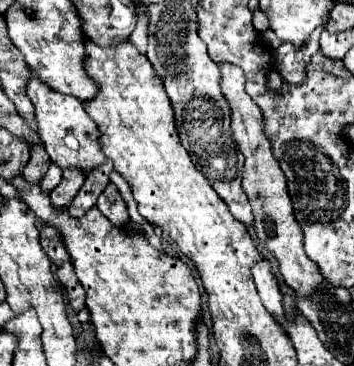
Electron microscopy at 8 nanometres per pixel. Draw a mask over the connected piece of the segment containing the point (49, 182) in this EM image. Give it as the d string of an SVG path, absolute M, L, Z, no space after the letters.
M51 163L46 174L40 182L42 190L50 193L62 180L62 169L55 163Z

